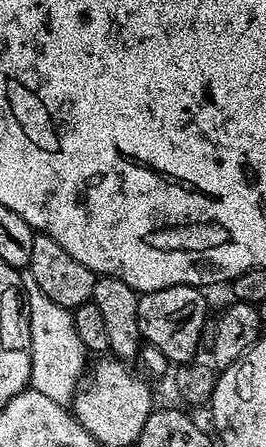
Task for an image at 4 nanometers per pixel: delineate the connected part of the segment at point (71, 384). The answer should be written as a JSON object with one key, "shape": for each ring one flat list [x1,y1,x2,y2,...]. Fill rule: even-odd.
{"shape":[[29,270,22,272,22,290,24,304,30,317,30,357,32,370,30,384,33,391,52,398,52,402,66,406,74,399,87,371,88,353,84,342,80,342,74,325,74,314,71,309,60,306,36,286,36,278,32,278]]}

